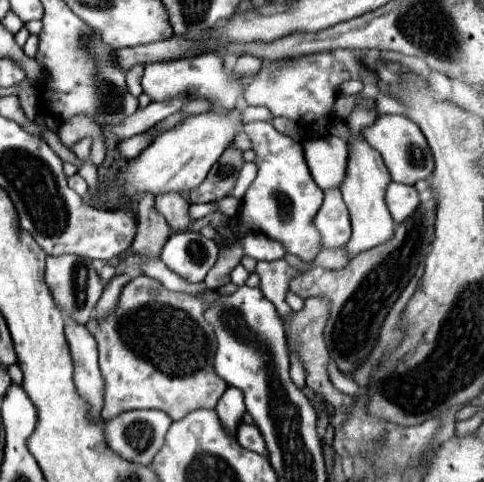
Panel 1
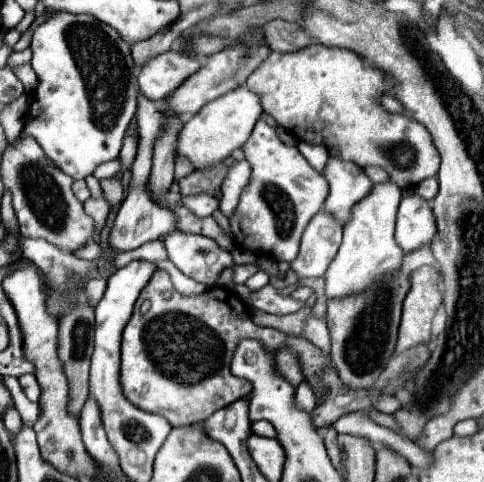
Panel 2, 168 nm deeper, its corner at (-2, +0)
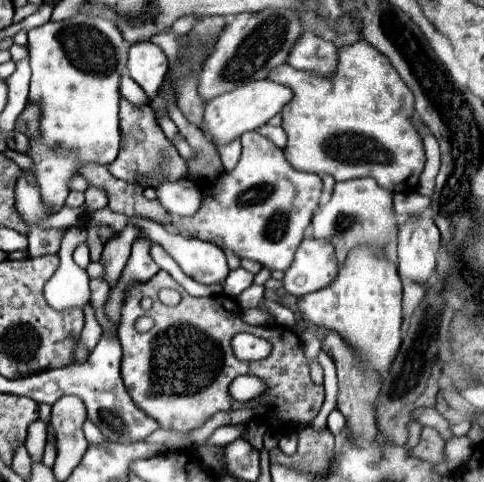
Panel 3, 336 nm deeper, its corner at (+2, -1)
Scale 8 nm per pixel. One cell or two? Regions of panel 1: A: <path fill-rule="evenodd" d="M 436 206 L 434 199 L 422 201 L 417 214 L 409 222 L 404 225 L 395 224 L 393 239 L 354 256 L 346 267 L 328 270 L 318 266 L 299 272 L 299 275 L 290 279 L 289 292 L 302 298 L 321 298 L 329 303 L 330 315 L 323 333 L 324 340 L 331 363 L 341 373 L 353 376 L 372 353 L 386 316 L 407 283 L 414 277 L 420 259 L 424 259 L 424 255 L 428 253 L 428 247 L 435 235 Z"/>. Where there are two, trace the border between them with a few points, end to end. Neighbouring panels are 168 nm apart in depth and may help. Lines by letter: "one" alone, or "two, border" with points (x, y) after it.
A: one

